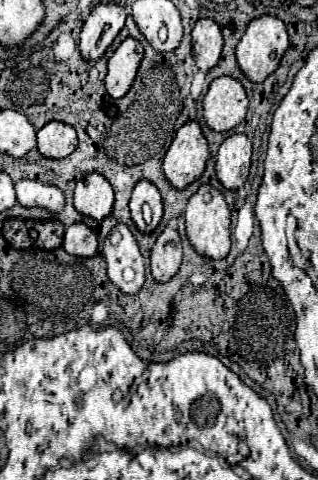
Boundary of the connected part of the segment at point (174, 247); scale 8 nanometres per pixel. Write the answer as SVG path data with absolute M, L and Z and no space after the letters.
M164 228L150 252L150 270L156 282L170 282L182 264L182 246L178 232Z

